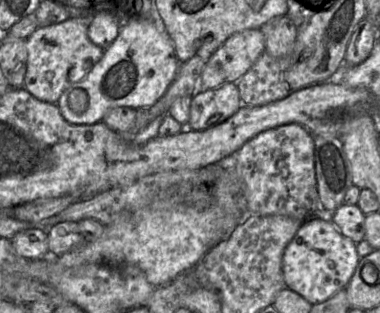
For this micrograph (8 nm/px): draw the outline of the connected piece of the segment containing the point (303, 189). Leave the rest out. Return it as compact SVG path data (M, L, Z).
M291 123L263 131L233 156L249 215L283 215L304 222L323 214L315 175L313 135L302 125Z

